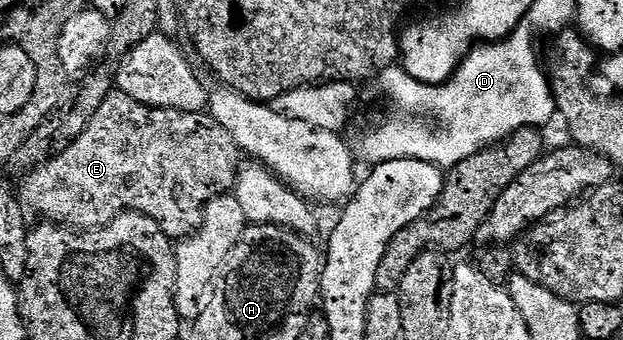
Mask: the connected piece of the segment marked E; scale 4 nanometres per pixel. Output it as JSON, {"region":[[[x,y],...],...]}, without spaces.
{"region":[[[114,90],[96,109],[94,120],[83,134],[59,151],[56,154],[59,156],[40,165],[26,180],[27,198],[38,200],[47,221],[77,230],[98,229],[110,225],[119,213],[127,211],[141,212],[163,226],[179,224],[186,228],[194,219],[199,219],[207,204],[218,196],[235,191],[240,171],[240,145],[220,122],[205,111],[154,108],[121,90]]]}

